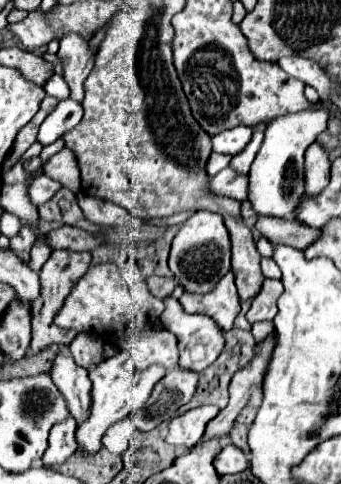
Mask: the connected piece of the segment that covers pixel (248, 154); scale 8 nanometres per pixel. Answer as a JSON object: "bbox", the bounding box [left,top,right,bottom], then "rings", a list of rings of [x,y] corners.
{"bbox":[230,124,264,172],"rings":[[[264,124],[254,126],[252,140],[246,144],[246,148],[244,148],[242,152],[236,154],[236,156],[232,158],[232,162],[230,162],[230,164],[234,166],[234,170],[238,170],[238,172],[248,172],[248,170],[250,170],[250,164],[252,164],[258,148],[260,148],[260,144],[262,144],[262,132],[264,132]]]}

